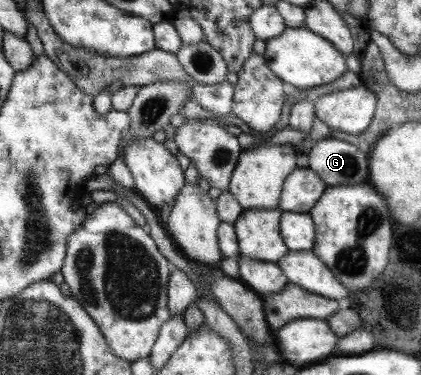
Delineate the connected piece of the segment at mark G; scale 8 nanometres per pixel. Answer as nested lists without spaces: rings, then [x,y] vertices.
[[[333,136],[311,145],[308,167],[327,187],[359,185],[367,177],[367,155],[346,141],[335,141]]]

